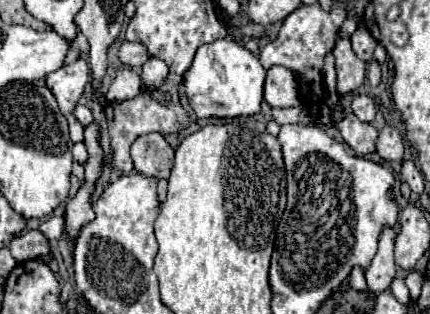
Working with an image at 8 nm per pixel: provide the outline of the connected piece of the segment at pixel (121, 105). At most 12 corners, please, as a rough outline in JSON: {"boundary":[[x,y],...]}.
{"boundary":[[146,89],[106,105],[112,155],[104,165],[134,171],[130,145],[156,131],[192,125],[180,101],[158,101]]}

